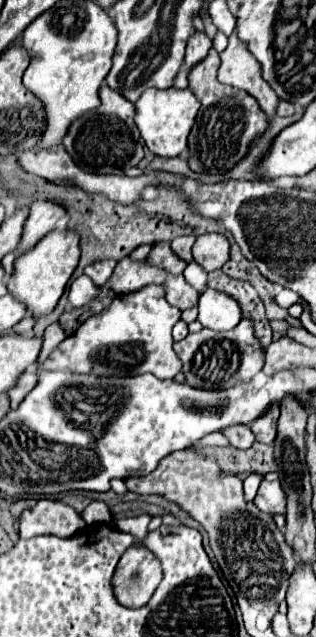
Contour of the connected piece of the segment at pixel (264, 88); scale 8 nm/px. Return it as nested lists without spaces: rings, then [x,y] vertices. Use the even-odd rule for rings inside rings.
[[[236,32],[230,36],[228,48],[220,54],[220,60],[222,64],[218,70],[218,80],[254,96],[270,122],[278,108],[278,96],[274,96],[270,84],[262,80],[262,70],[258,68],[258,62],[254,60],[254,56],[250,56],[250,52],[246,52],[246,44],[238,40]]]

